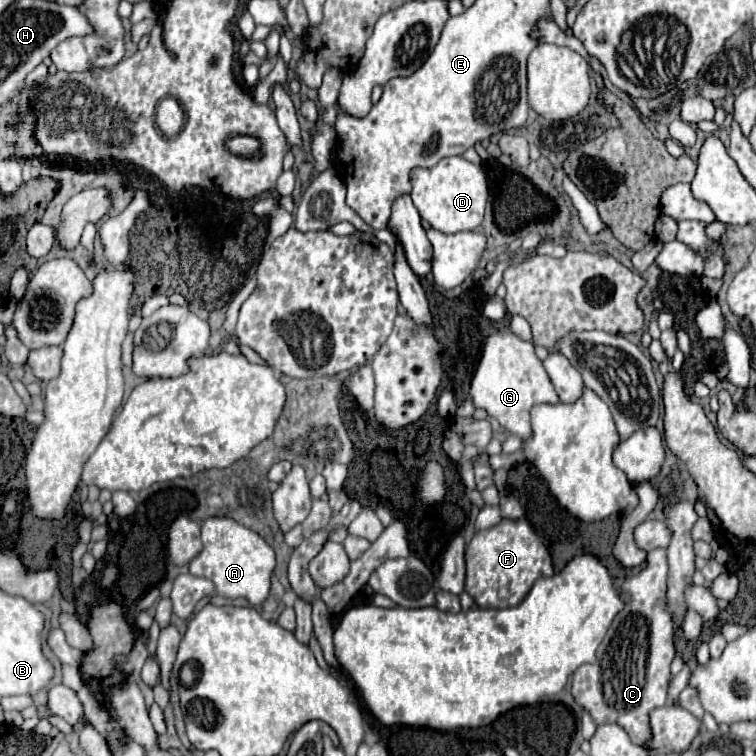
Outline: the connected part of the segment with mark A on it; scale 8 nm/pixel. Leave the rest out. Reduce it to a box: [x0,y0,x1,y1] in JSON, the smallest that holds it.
[190,517,276,607]

